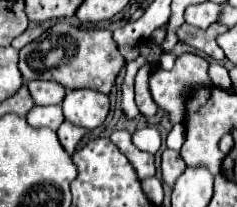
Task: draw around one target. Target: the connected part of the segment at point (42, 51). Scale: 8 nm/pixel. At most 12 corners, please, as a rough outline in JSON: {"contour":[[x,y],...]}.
{"contour":[[53,24],[19,50],[25,82],[109,94],[125,60],[105,28]]}

